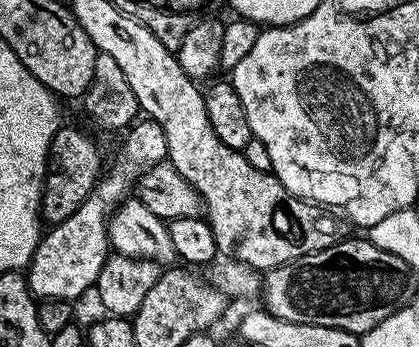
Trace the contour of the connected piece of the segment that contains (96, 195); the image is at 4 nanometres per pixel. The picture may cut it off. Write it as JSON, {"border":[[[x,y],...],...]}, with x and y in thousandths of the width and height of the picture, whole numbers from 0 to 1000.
{"border":[[[351,337],[337,340],[332,349],[315,357],[310,375],[298,389],[305,392],[298,395],[296,418],[286,429],[286,461],[282,461],[279,470],[260,487],[260,493],[255,484],[253,501],[246,507],[246,513],[241,513],[239,524],[229,530],[229,545],[220,553],[220,562],[215,568],[205,568],[205,579],[196,579],[196,591],[186,591],[186,602],[177,602],[177,614],[167,614],[167,625],[158,625],[158,637],[148,637],[146,643],[117,651],[112,663],[103,669],[95,703],[86,709],[86,726],[76,732],[76,755],[69,758],[62,772],[67,827],[76,836],[79,853],[84,853],[88,865],[103,867],[110,862],[158,862],[165,867],[181,867],[181,859],[186,859],[189,850],[200,850],[208,844],[208,839],[212,847],[212,841],[227,830],[234,787],[243,787],[243,764],[253,755],[253,749],[258,749],[258,738],[263,732],[263,703],[258,695],[260,620],[265,620],[267,611],[274,608],[277,599],[284,597],[298,573],[308,571],[310,553],[317,548],[317,542],[322,542],[325,519],[332,516],[346,493],[353,493],[368,476],[377,476],[379,470],[394,467],[394,461],[399,461],[401,421],[396,418],[396,383],[387,372],[387,360],[377,360],[372,352],[368,352],[368,346]]]}

